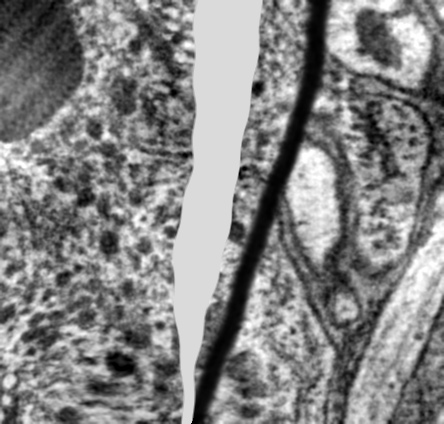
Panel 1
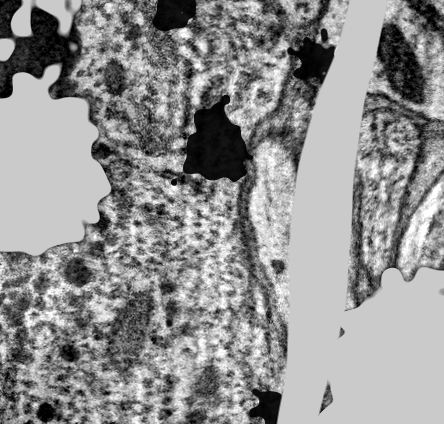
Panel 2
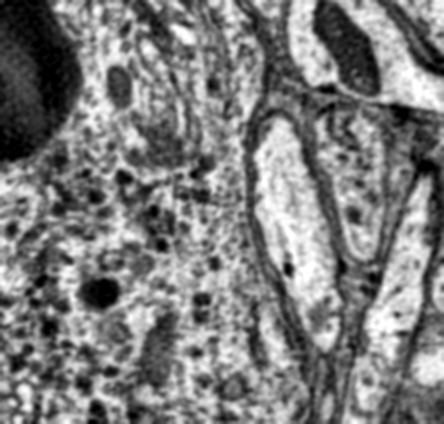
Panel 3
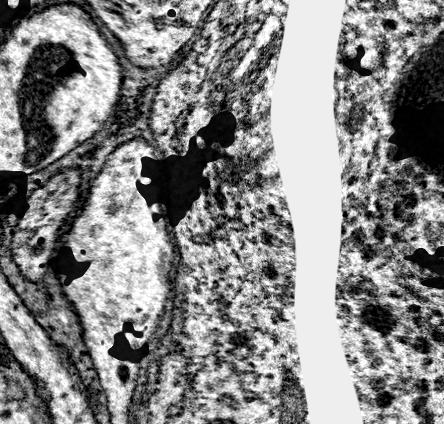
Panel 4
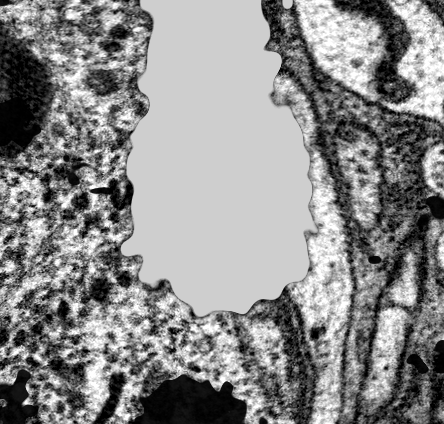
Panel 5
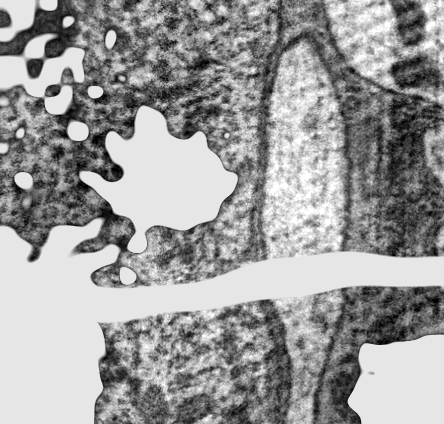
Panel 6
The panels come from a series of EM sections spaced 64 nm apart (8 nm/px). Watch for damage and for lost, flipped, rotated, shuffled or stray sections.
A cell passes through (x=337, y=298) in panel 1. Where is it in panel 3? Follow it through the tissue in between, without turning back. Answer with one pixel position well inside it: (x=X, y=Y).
(x=295, y=233)

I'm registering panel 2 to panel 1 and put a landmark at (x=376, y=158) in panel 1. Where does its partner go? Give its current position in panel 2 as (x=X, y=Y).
(x=374, y=169)

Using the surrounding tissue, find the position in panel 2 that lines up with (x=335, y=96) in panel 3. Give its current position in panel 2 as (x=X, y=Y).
(x=386, y=104)

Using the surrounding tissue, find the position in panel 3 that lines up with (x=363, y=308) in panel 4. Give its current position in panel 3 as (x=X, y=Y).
(x=114, y=281)

